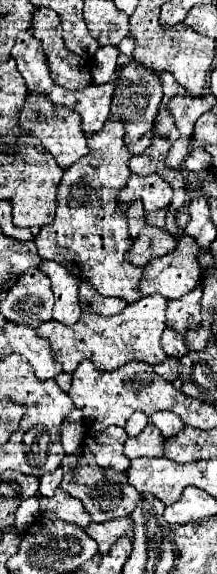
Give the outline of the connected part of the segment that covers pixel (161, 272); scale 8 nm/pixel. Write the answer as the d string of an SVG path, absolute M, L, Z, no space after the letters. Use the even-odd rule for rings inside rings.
M181 235L177 249L165 257L157 257L143 267L141 295L161 293L167 299L177 299L191 291L201 279L199 265L201 249L191 235Z

